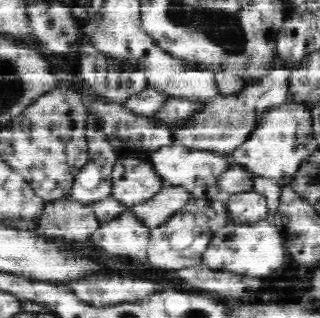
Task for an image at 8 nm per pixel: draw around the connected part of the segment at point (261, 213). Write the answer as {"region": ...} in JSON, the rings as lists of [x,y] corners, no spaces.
{"region":[[[253,189],[225,198],[229,217],[235,223],[254,223],[269,218],[271,208],[263,194]]]}

